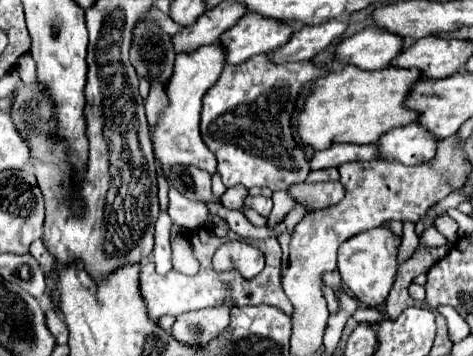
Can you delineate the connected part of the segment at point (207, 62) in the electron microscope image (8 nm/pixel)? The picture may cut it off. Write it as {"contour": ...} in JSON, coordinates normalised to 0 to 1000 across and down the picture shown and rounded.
{"contour":[[[463,118],[433,124],[429,135],[412,135],[412,146],[387,146],[387,157],[370,163],[370,197],[357,225],[357,242],[349,247],[362,292],[345,309],[328,365],[319,371],[328,444],[336,449],[338,472],[355,511],[366,461],[408,461],[425,478],[438,478],[442,489],[459,483],[455,433],[429,404],[421,343],[425,343],[429,270],[463,225],[476,180],[480,157],[471,157],[471,129]]]}

